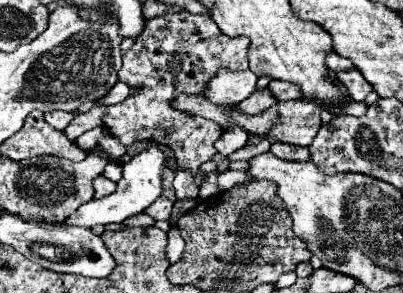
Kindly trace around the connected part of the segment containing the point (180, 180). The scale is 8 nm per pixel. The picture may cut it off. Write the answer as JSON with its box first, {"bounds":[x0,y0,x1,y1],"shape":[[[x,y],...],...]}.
{"bounds":[173,170,199,202],"shape":[[[177,170],[173,180],[177,202],[181,200],[193,200],[199,196],[199,190],[195,190],[195,184],[191,182],[191,174],[183,174],[183,170]]]}

